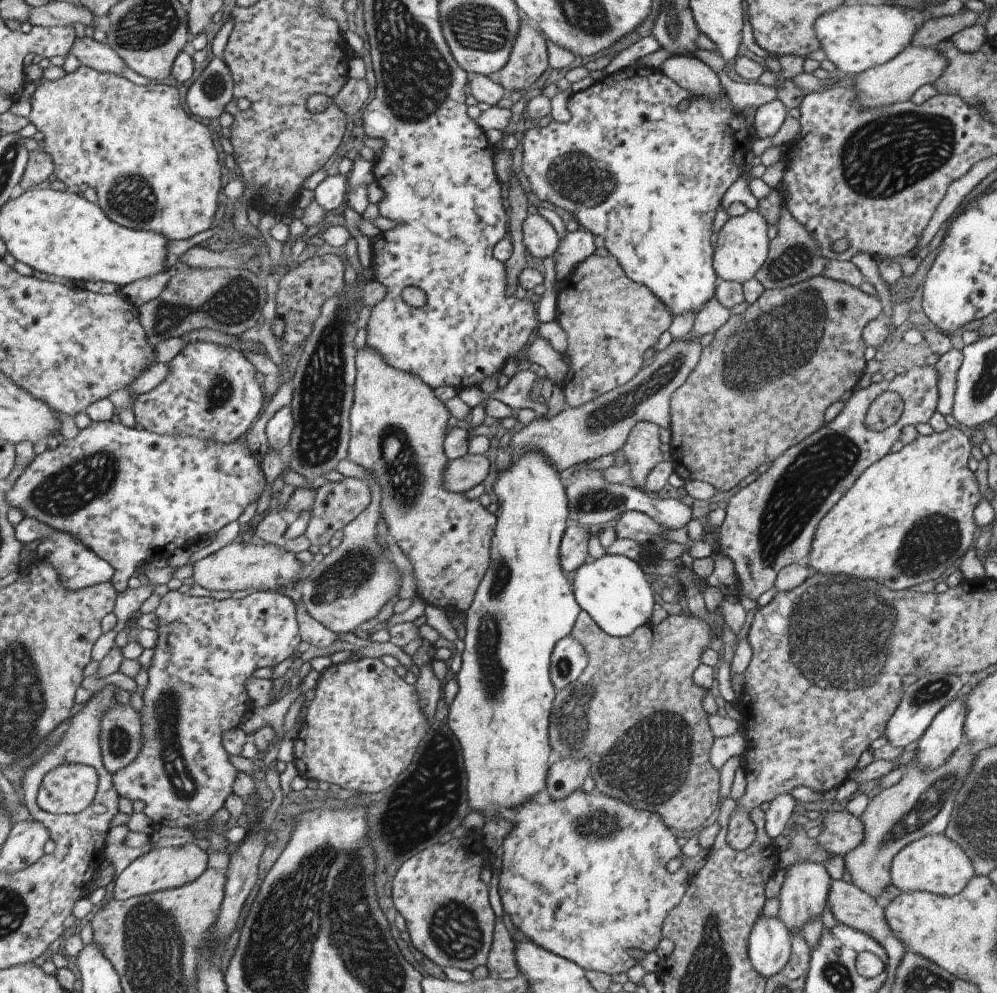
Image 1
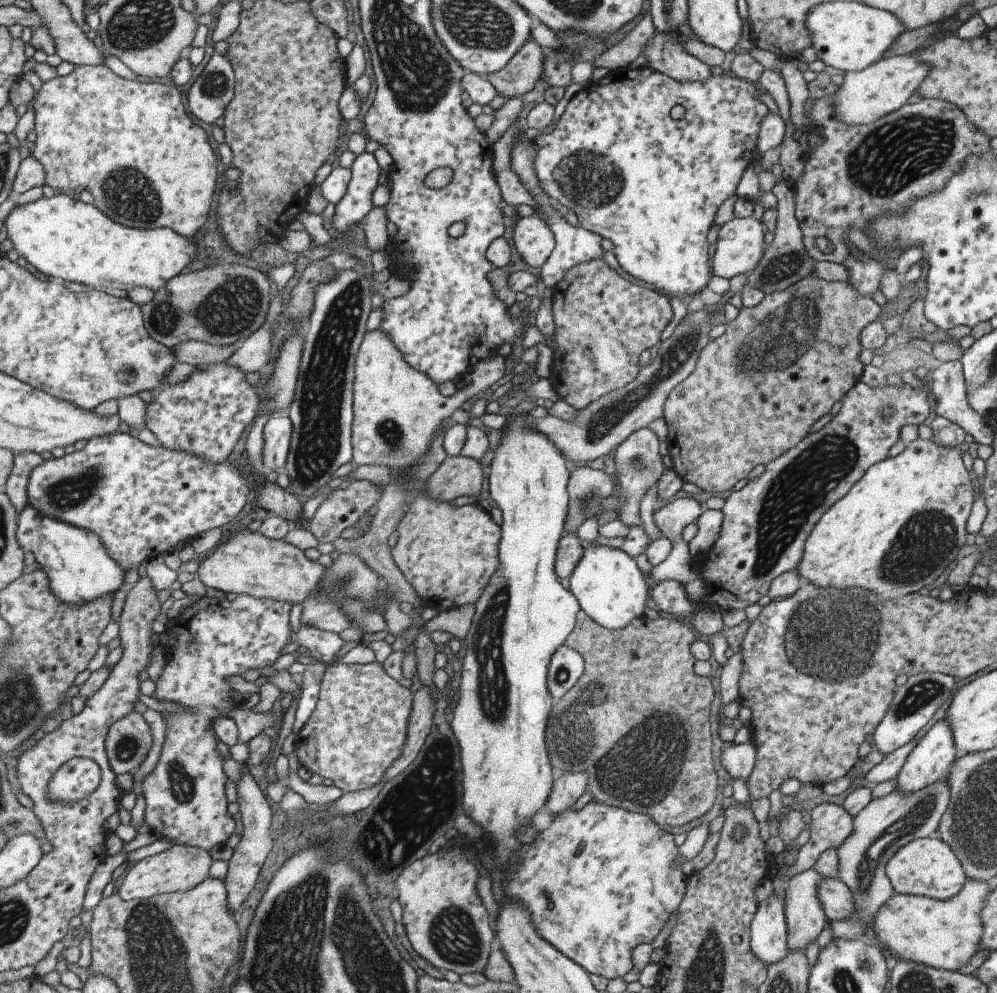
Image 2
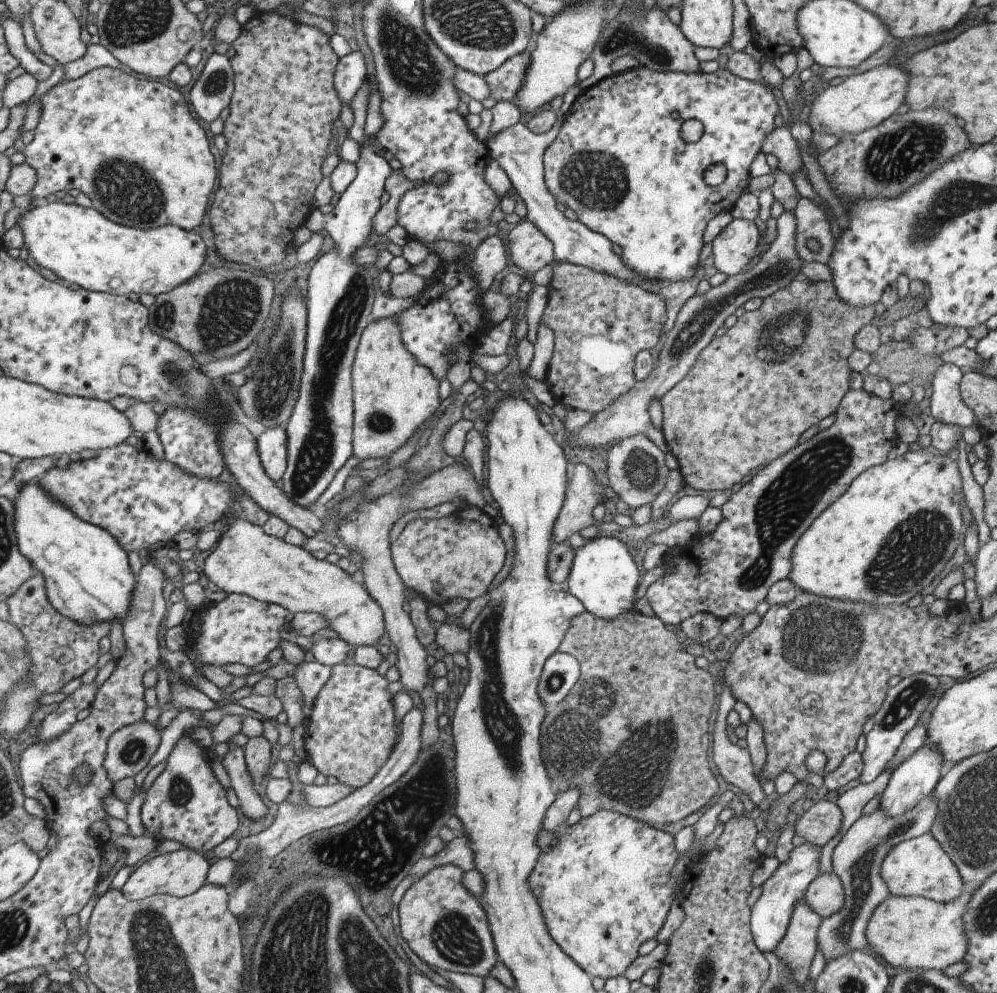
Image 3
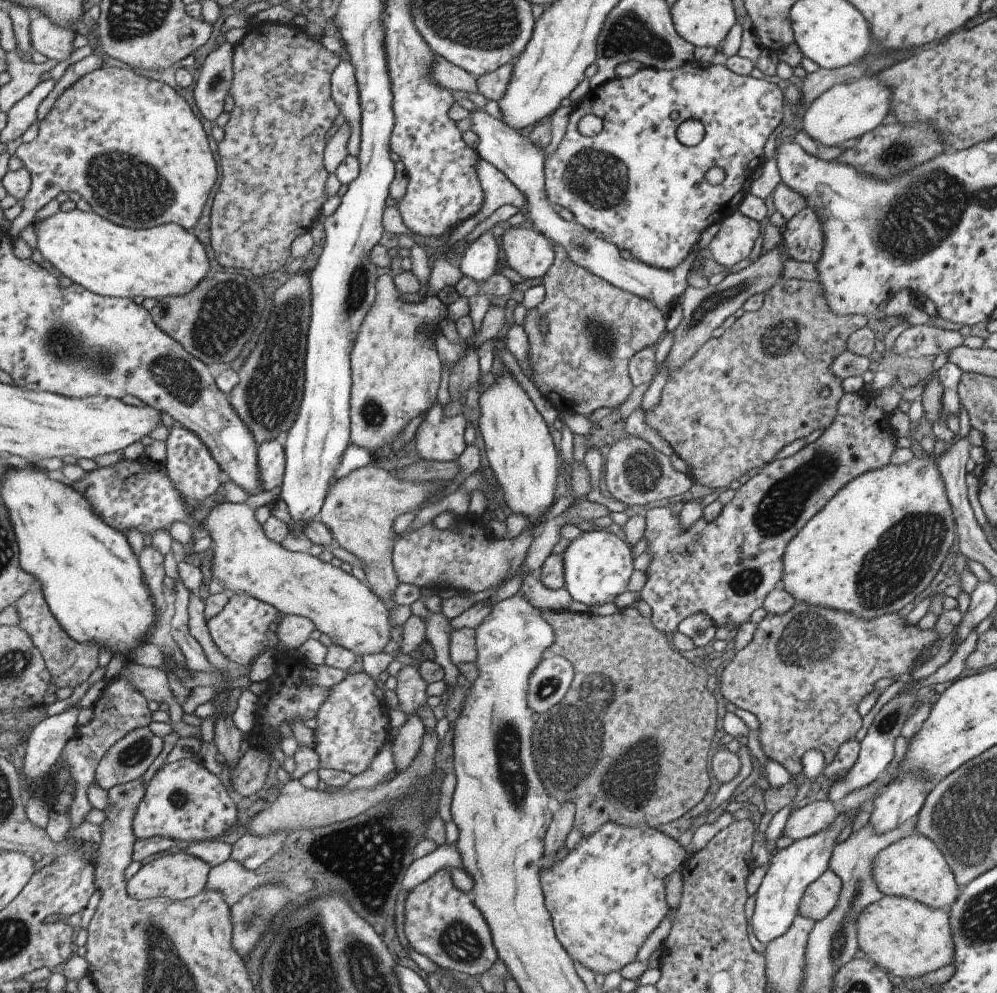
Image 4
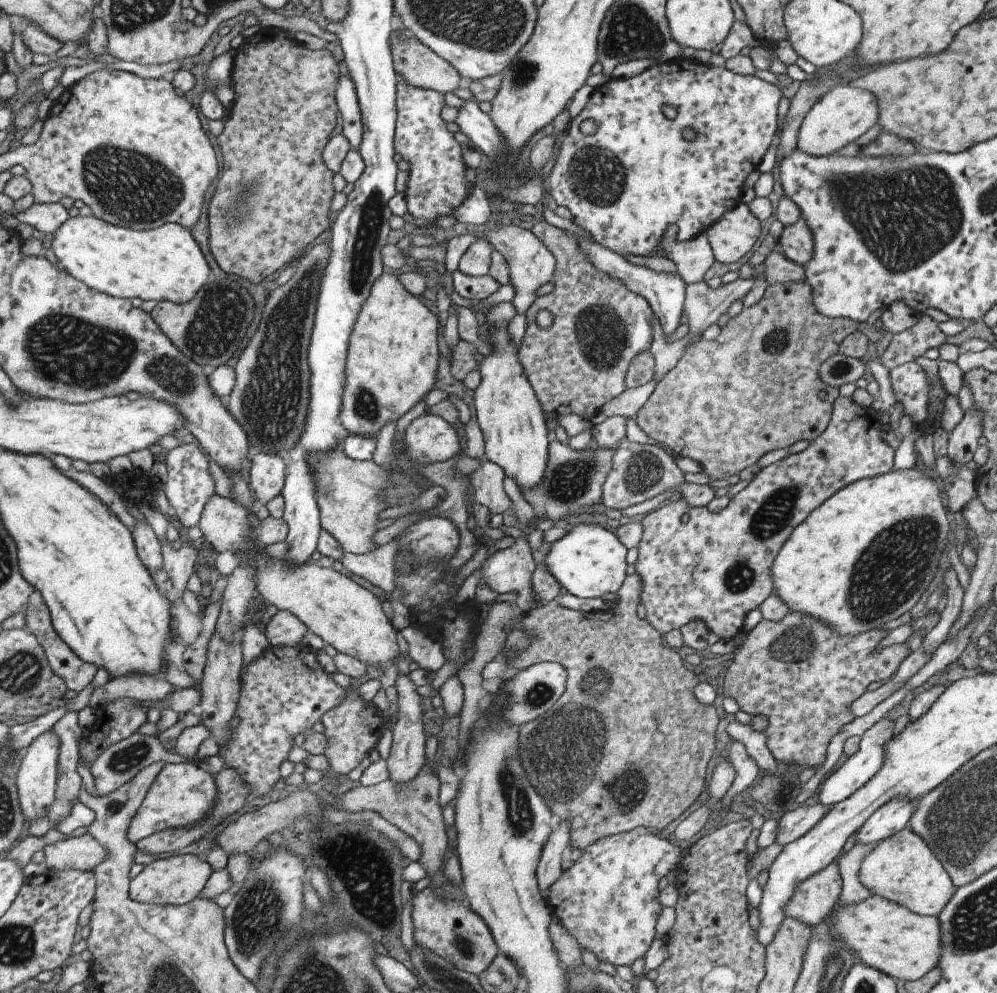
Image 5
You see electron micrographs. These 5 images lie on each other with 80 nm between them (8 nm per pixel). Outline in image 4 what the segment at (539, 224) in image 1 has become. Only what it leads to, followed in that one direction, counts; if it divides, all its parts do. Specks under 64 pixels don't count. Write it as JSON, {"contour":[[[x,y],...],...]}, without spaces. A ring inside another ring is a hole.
{"contour":[[[528,224],[506,229],[499,242],[508,266],[526,280],[542,278],[552,265],[553,245]]]}

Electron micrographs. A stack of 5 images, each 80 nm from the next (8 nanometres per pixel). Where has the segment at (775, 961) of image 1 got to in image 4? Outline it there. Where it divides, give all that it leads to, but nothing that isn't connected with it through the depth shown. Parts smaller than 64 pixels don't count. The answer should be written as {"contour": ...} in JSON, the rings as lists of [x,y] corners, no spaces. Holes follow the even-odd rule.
{"contour":[[[837,812],[836,817],[826,826],[811,836],[793,841],[786,848],[777,851],[768,861],[765,874],[761,879],[757,892],[754,894],[756,900],[753,906],[752,928],[755,938],[766,945],[774,938],[781,936],[791,924],[798,909],[798,902],[808,884],[811,884],[820,874],[828,868],[832,850],[838,840],[842,829],[849,825],[854,814],[846,815]]]}

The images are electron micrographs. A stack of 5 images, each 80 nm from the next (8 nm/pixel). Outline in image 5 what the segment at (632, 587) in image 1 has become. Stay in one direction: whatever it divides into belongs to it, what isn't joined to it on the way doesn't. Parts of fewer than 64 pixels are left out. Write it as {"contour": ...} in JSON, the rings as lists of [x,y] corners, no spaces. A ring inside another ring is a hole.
{"contour":[[[580,523],[571,526],[566,534],[553,541],[545,554],[542,566],[559,583],[561,588],[580,599],[600,598],[607,592],[616,592],[625,575],[627,549],[609,530],[594,524]]]}

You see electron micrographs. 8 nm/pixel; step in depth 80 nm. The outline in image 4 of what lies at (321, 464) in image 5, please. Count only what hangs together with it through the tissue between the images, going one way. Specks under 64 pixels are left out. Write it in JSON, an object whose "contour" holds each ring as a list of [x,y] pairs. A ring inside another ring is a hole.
{"contour":[[[371,463],[336,481],[333,477],[329,481],[317,519],[327,527],[341,548],[347,549],[364,564],[364,576],[372,586],[371,590],[384,602],[384,606],[386,604],[387,610],[397,606],[388,598],[399,583],[392,569],[391,549],[395,544],[392,520],[399,514],[418,511],[417,506],[442,487],[445,486],[401,481],[393,472],[373,467]]]}

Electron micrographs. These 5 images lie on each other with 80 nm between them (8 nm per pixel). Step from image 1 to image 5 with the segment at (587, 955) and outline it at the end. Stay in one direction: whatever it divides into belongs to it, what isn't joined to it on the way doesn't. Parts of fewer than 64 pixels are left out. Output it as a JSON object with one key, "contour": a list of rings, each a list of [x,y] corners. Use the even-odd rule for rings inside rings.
{"contour":[[[637,826],[630,831],[601,837],[582,850],[581,857],[556,878],[548,890],[545,905],[578,942],[580,949],[586,948],[596,958],[613,966],[631,966],[634,960],[643,957],[654,938],[656,918],[663,908],[657,901],[659,879],[676,870],[681,850],[675,844],[657,838],[649,829]]]}

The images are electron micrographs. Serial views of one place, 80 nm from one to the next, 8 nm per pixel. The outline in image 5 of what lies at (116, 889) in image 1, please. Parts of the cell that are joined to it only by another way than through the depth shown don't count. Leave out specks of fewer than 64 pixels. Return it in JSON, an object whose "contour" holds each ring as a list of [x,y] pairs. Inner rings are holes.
{"contour":[[[191,852],[165,859],[157,859],[146,864],[143,869],[128,882],[128,897],[138,903],[156,905],[182,905],[187,904],[198,896],[199,891],[205,886],[211,867],[203,857]]]}

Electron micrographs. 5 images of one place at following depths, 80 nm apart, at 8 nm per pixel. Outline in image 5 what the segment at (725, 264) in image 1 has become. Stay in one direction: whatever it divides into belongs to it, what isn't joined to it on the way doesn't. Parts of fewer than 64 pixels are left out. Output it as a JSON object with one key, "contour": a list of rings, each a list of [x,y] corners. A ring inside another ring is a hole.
{"contour":[[[739,201],[717,221],[713,221],[703,233],[707,237],[714,260],[729,264],[737,262],[749,252],[749,248],[761,234],[761,226],[748,206]]]}

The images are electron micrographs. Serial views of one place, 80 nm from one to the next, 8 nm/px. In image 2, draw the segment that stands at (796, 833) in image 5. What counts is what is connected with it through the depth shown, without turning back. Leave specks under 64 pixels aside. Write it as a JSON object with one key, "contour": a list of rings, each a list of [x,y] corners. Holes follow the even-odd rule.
{"contour":[[[829,802],[815,806],[806,815],[808,840],[800,847],[796,861],[782,875],[785,880],[812,868],[821,852],[839,848],[853,830],[849,812]]]}

